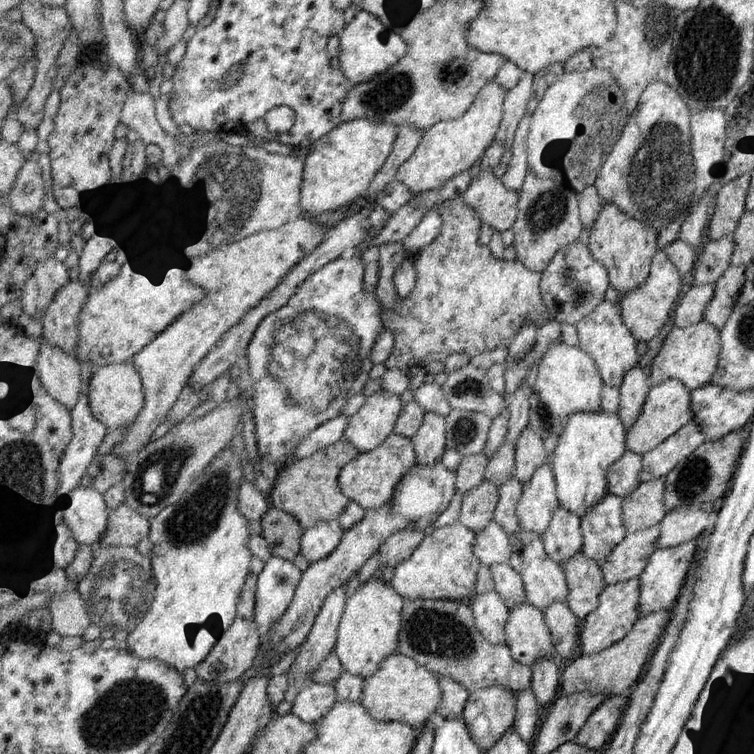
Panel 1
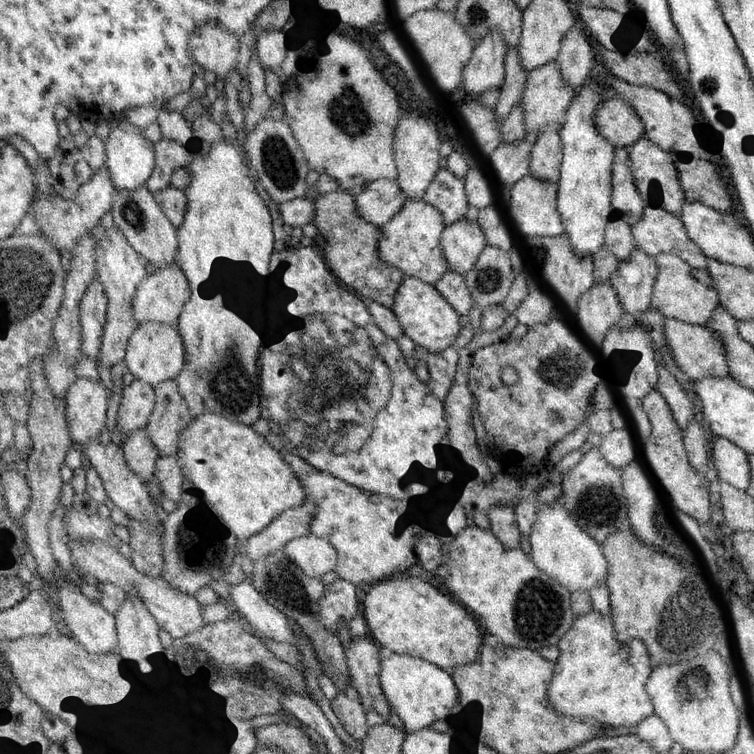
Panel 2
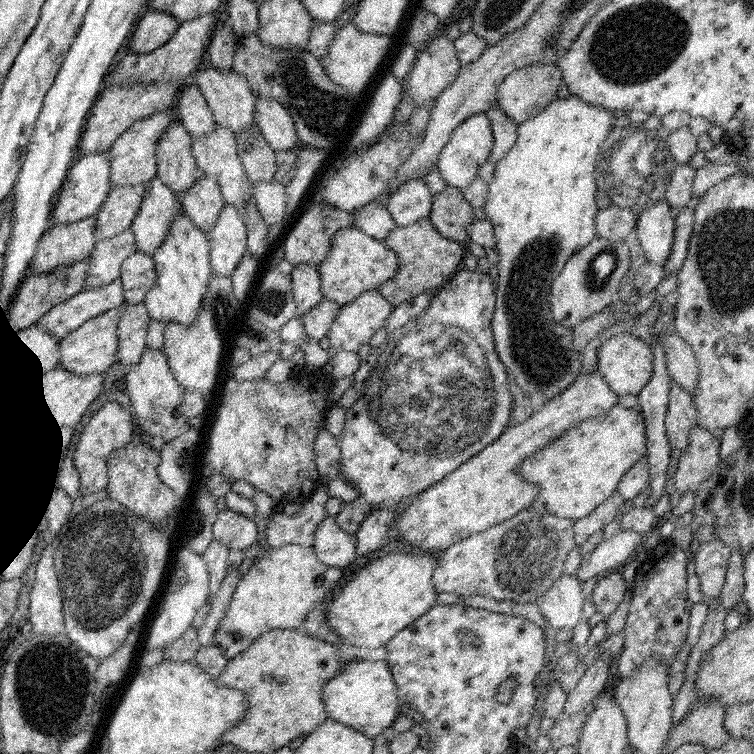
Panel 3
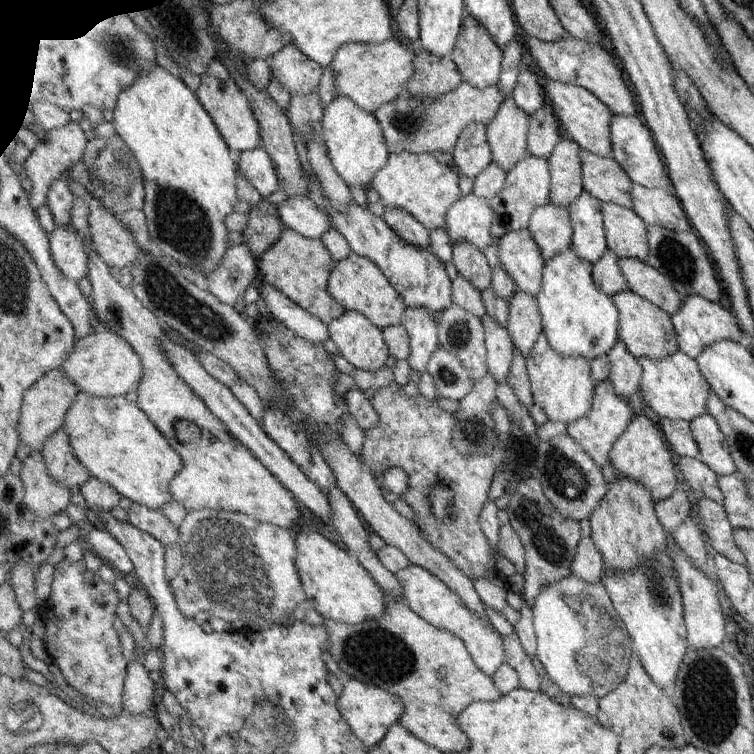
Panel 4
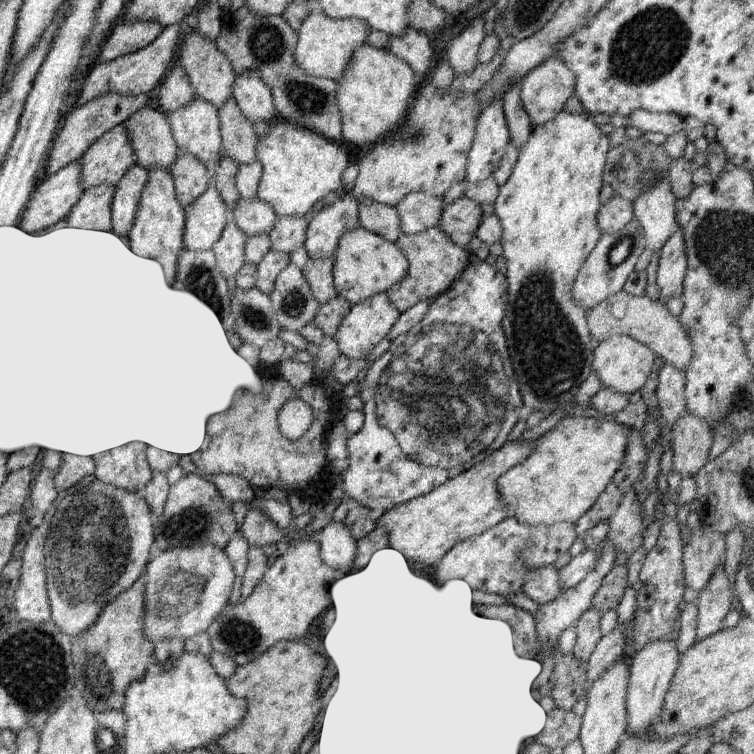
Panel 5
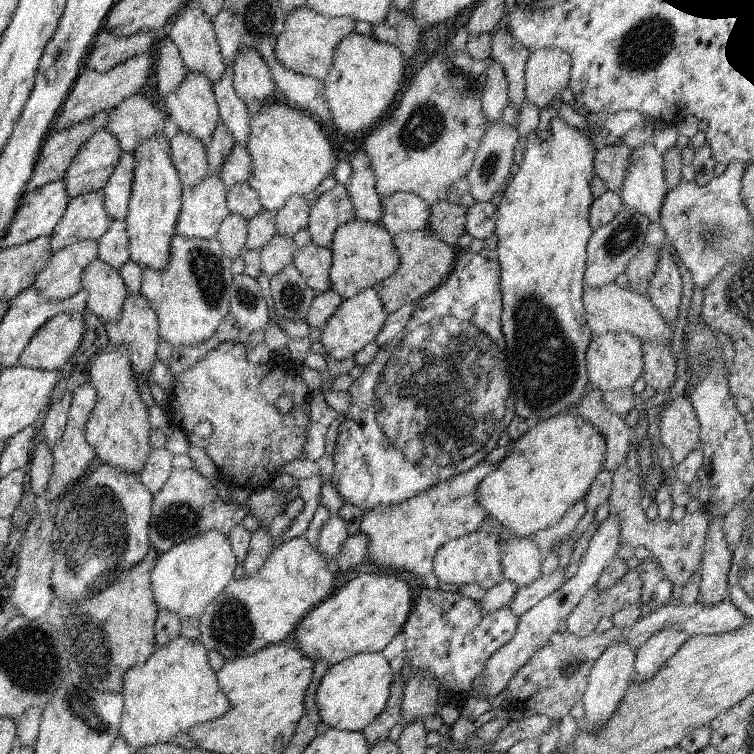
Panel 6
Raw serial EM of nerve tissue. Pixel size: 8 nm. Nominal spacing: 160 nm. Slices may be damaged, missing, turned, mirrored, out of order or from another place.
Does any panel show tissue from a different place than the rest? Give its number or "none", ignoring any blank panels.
none

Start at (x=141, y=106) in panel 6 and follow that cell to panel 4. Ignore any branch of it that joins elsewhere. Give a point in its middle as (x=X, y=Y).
(x=566, y=179)

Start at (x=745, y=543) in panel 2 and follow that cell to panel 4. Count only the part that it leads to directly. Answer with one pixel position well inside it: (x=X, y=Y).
(x=716, y=527)

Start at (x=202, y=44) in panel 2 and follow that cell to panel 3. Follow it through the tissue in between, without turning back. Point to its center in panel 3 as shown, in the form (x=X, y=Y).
(x=524, y=96)

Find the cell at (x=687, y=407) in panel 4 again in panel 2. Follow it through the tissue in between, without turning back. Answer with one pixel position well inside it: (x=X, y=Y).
(x=733, y=413)

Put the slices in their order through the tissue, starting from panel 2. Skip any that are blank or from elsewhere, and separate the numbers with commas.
2, 6, 5, 3, 1, 4

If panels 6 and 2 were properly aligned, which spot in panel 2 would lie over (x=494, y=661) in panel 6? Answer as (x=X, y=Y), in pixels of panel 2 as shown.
(x=265, y=658)

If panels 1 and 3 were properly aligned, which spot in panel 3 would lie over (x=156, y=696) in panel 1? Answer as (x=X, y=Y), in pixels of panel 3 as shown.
(x=598, y=60)

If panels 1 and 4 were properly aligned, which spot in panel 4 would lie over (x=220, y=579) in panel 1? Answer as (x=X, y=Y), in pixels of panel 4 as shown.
(x=214, y=179)

